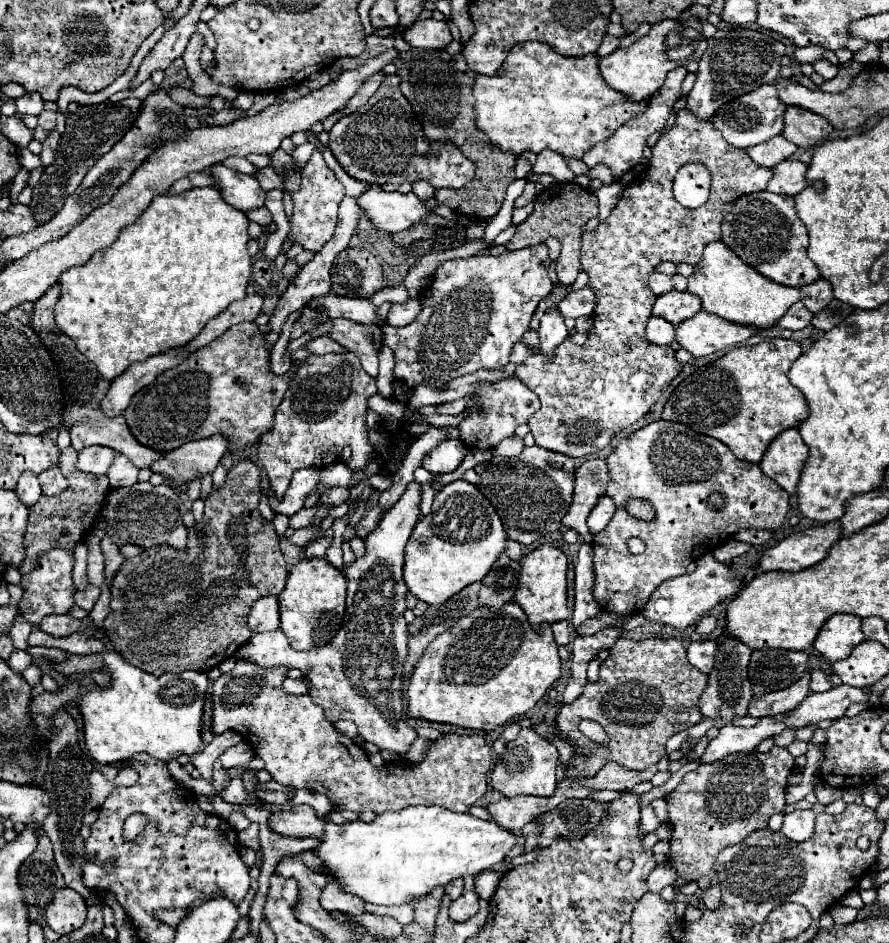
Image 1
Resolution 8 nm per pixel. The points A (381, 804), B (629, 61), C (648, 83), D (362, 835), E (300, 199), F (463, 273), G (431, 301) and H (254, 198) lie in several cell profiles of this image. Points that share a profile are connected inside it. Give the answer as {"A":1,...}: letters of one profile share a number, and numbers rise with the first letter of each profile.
{"A":1,"B":2,"C":2,"D":3,"E":4,"F":5,"G":5,"H":6}

